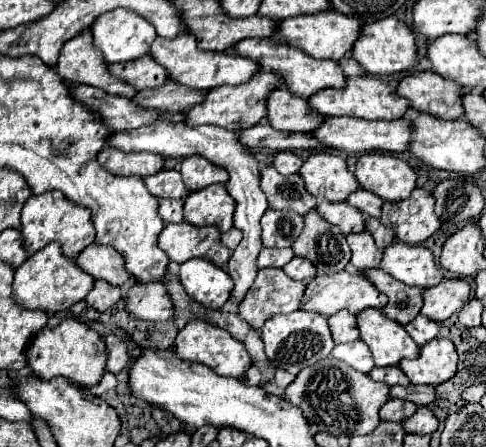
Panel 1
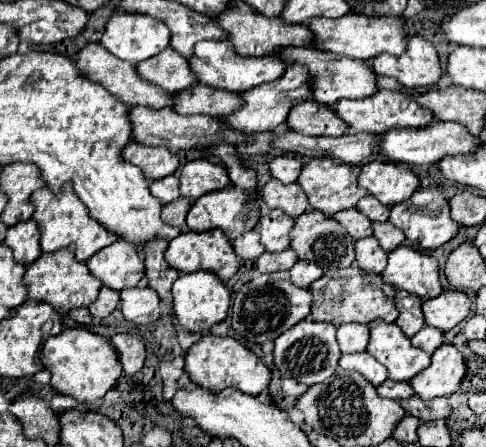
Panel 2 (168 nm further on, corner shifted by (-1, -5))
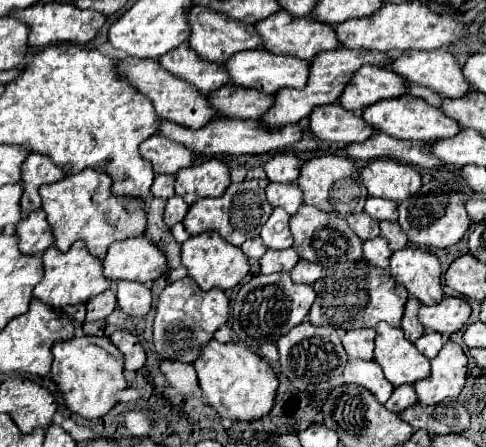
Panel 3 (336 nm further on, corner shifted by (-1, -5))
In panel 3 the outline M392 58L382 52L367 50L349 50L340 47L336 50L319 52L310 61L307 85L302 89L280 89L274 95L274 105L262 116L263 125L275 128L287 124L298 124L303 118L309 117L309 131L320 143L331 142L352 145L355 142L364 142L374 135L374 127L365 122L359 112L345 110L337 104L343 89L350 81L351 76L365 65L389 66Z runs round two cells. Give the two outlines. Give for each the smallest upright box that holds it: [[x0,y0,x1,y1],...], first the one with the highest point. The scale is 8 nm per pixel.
[[260,47,392,128],[308,103,374,145]]

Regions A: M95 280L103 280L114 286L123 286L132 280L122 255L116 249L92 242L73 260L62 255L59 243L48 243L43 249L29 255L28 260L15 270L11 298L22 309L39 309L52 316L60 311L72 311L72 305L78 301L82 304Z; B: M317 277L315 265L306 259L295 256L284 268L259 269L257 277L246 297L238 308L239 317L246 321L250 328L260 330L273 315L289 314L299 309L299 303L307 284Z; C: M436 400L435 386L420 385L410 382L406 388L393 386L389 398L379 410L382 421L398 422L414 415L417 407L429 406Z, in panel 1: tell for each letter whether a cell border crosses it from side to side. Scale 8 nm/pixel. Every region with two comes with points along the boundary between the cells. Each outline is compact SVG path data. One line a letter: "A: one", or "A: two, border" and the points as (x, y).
A: two, border (73, 260), (84, 270), (95, 279)
B: two, border (283, 268), (290, 277), (302, 280), (306, 284)
C: two, border (389, 398), (407, 399), (417, 406)

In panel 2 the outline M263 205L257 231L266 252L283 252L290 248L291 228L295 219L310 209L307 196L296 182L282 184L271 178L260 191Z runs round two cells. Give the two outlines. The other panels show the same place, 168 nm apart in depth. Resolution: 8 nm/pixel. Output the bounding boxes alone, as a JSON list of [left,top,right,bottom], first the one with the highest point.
[[260,178,310,219],[257,208,295,252]]

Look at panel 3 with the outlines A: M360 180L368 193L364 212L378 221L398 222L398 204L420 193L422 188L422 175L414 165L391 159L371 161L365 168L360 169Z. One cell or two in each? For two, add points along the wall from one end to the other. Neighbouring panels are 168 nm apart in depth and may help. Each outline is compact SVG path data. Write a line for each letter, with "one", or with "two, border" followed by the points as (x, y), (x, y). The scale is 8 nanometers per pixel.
A: two, border (368, 196), (390, 199), (397, 205)

